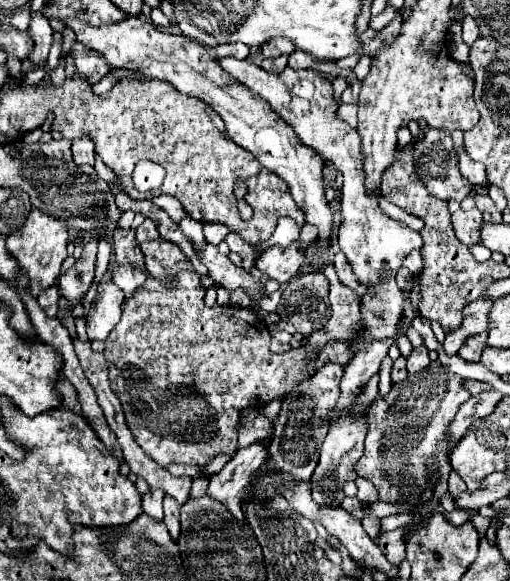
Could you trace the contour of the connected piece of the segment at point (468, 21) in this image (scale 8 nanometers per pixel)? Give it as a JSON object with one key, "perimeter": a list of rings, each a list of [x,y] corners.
{"perimeter":[[[465,18],[465,22],[463,22],[463,42],[465,42],[467,46],[471,46],[477,38],[479,38],[477,24],[473,22],[473,18]]]}

